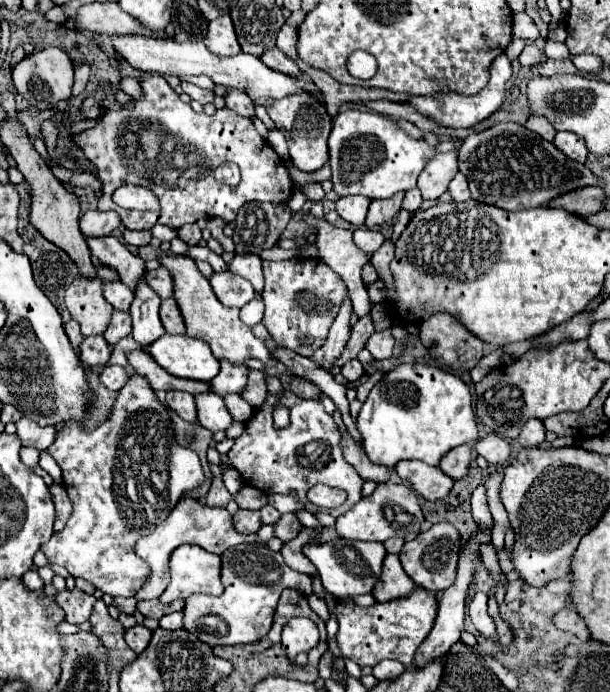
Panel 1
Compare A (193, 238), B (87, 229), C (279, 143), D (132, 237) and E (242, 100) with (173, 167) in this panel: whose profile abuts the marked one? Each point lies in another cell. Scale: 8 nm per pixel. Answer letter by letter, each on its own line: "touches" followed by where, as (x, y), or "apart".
A: touches (186, 223)
B: touches (112, 211)
C: touches (275, 151)
D: touches (138, 230)
E: touches (237, 112)

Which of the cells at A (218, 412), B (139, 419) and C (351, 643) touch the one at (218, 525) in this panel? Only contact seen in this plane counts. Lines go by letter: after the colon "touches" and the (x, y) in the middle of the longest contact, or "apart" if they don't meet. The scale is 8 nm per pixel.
A: apart
B: touches (149, 534)
C: apart

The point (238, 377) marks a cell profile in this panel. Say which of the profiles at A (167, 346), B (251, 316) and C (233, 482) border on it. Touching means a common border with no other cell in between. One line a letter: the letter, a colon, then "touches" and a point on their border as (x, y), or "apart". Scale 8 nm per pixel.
A: touches (217, 372)
B: apart
C: apart

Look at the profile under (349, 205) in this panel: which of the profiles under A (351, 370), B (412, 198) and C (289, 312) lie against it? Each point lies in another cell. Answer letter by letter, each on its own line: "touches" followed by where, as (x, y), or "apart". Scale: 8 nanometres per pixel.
A: apart
B: apart
C: apart

